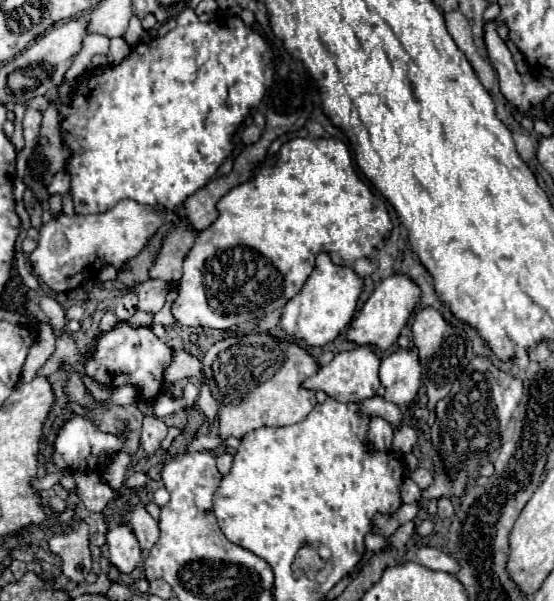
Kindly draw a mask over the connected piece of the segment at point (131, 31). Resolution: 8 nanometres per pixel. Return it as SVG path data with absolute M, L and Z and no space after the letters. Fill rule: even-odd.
M132 16L132 18L130 18L130 26L128 26L126 34L124 34L124 40L126 40L128 44L136 44L136 42L142 38L142 34L144 34L144 30L142 30L142 26L140 26L140 20L138 20L136 16Z

